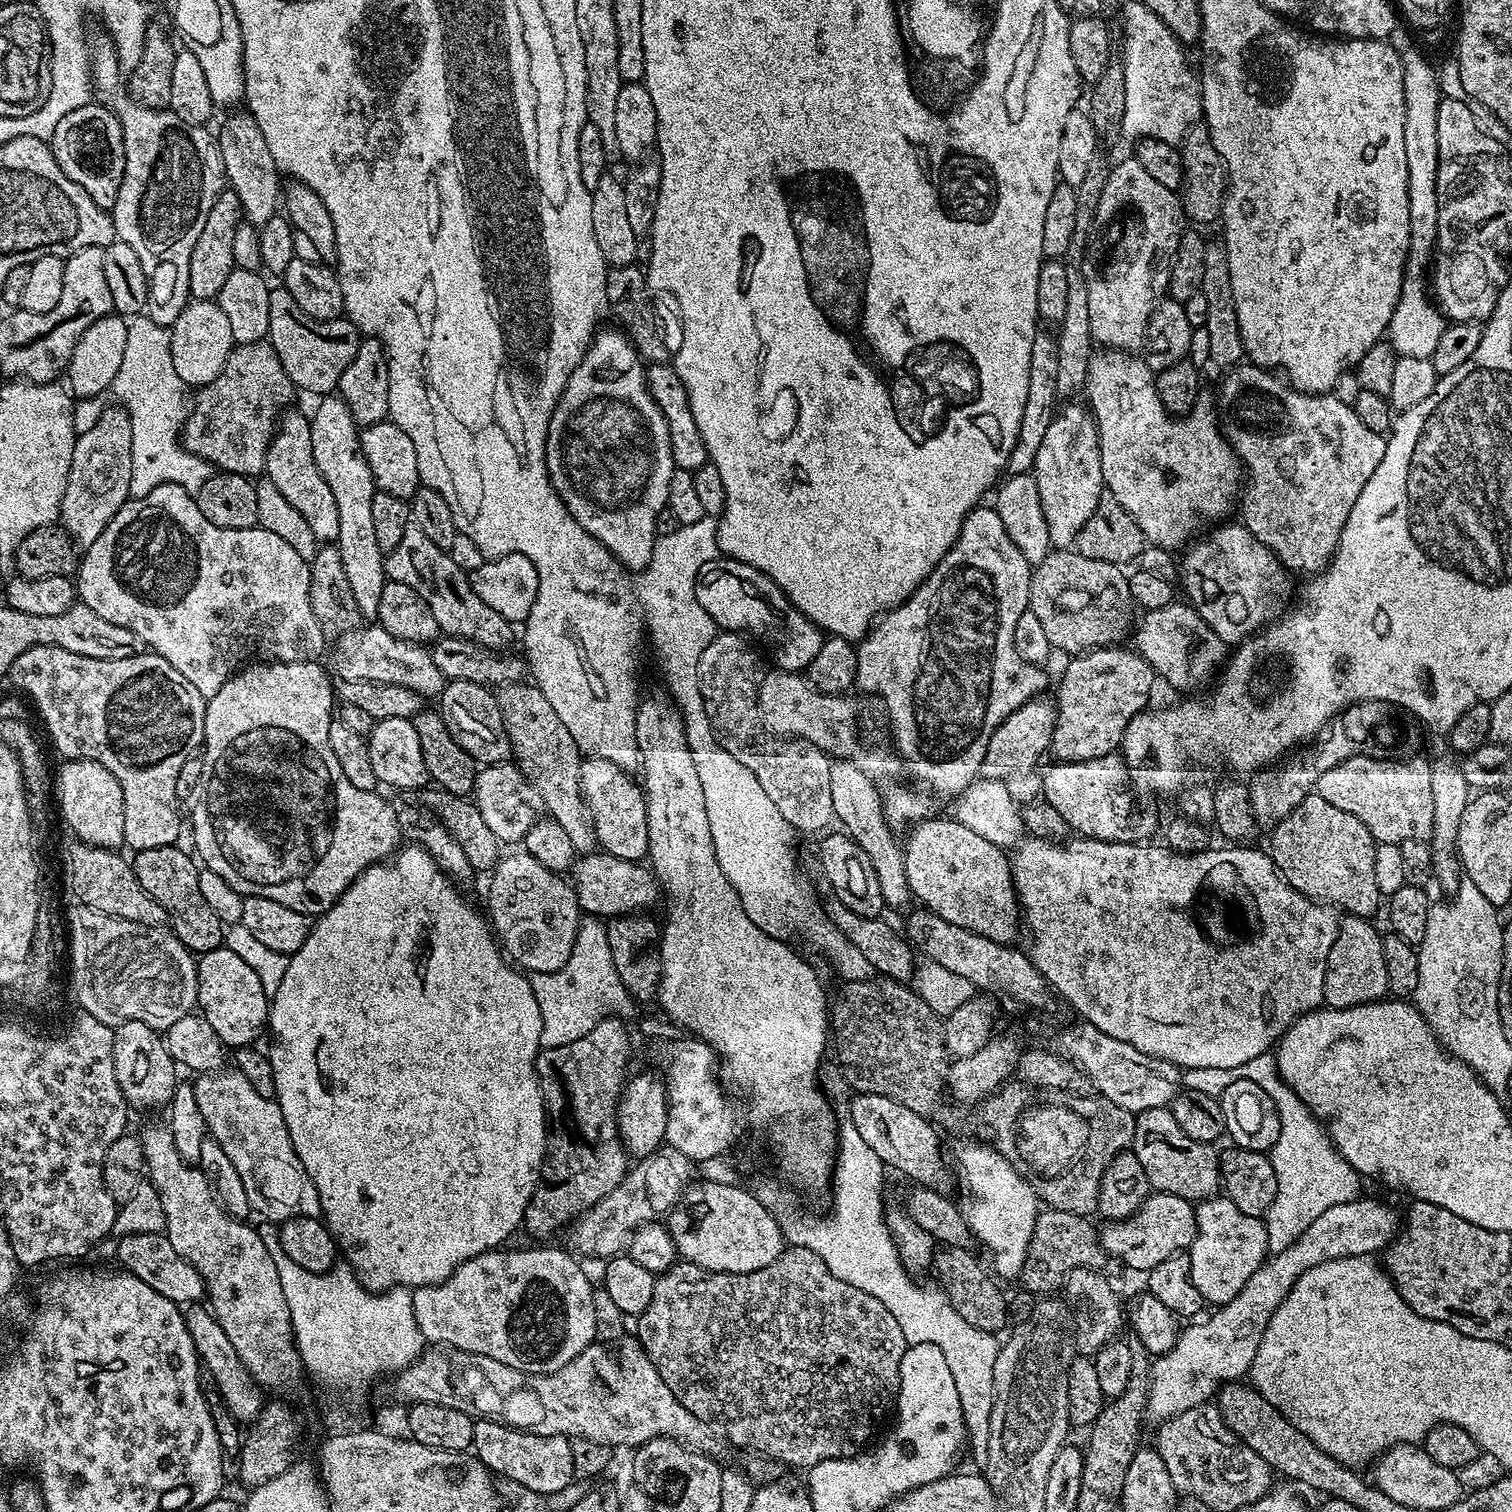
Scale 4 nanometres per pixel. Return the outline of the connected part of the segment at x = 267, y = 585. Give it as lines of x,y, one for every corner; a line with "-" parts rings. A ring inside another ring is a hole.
163,484
150,490
150,494
127,500
118,510
118,514
110,518
106,530
102,530
102,534
94,538
94,542
83,553
74,576
76,595
79,603
90,606
90,610
94,610
94,614
99,614
101,618
106,618
106,622
114,622
114,626
126,626
126,630
134,630
134,634
138,634
145,646
157,656
166,658
166,662
170,662
170,666
174,666
174,670
178,670
182,678
186,678
197,688
198,694
207,698
218,694
218,690
222,690
222,686
237,669
247,665
253,658
259,658
264,662
316,662
321,659
326,637
320,628
318,618
314,618
314,610
310,610
309,561
296,548
299,547
293,541
278,538
278,534
259,526
242,530
214,526
214,522
207,520
202,510
198,510
193,493
187,492
177,484

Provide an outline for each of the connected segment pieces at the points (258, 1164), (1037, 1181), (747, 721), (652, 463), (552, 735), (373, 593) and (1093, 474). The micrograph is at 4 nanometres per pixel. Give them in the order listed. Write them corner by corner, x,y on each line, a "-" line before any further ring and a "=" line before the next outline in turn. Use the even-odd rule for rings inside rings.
235,1070
201,1072
195,1077
192,1089
194,1098
198,1098
198,1110
202,1112
202,1118
208,1127
208,1136
216,1140
218,1146
226,1150
226,1158
234,1162
234,1170
238,1170
238,1178
242,1178
242,1186
246,1186
248,1207
253,1213
261,1212
263,1219
268,1222
283,1222
291,1216
321,1215
320,1195
290,1142
282,1110
275,1099
262,1098
262,1094
250,1086
249,1080
=
1008,1082
999,1090
993,1092
982,1104
982,1111
986,1113
988,1120
992,1120
992,1124
986,1128
987,1135
992,1136
990,1137
992,1147
995,1148
998,1154
1002,1154
1002,1158
1006,1158
1006,1162
1010,1162
1010,1166
1014,1166
1014,1170
1018,1170
1018,1174
1022,1174
1022,1178
1026,1178
1026,1182
1030,1182
1030,1186
1036,1192
1036,1195
1040,1197
1041,1201
1047,1207
1066,1210
1070,1214
1086,1217
1091,1217
1099,1209
1102,1174
1106,1170
1108,1163
1118,1153
1129,1151
1129,1142
1134,1138
1134,1126
1136,1125
1136,1116
1131,1112
1122,1110
1122,1106
1118,1106
1114,1102
1103,1098
1096,1099
1097,1101
1091,1100
1090,1097
1091,1095
1088,1094
1069,1094
1068,1092
1058,1092
1055,1090
1047,1092
1019,1082
=
717,631
710,646
702,650
702,658
696,667
702,702
716,735
716,743
753,772
762,790
769,795
770,802
778,806
793,828
802,834
823,833
828,828
827,824
833,823
836,814
834,794
830,794
832,760
827,752
809,740
773,738
766,731
758,707
756,656
747,642
739,632
=
623,331
595,333
592,345
580,360
580,365
570,374
570,378
564,387
564,393
550,418
548,427
548,445
544,448
544,465
548,468
548,476
552,480
554,490
562,498
562,502
570,510
572,517
580,523
587,532
598,542
608,547
608,551
629,570
642,570
650,562
652,551
658,539
655,532
655,523
660,511
668,507
668,495
670,494
670,478
675,474
677,467
670,450
670,430
666,426
666,418
662,418
662,410
658,410
658,402
648,392
646,382
646,364
636,345
=
532,682
505,684
495,693
495,698
502,710
502,722
506,726
506,734
512,747
511,759
520,769
520,773
534,786
534,790
538,790
538,794
544,803
544,812
552,820
558,822
562,826
562,830
566,830
566,834
570,838
570,846
574,846
574,850
578,854
597,851
598,845
594,826
588,808
584,805
582,790
580,789
582,753
574,742
574,738
570,738
570,730
566,730
562,718
558,718
558,713
554,710
554,706
550,706
546,694
542,694
542,690
=
328,394
321,400
324,401
317,406
316,413
311,413
310,416
312,422
310,426
310,446
314,450
314,462
318,462
318,470
322,474
322,478
326,478
326,486
330,486
330,490
334,490
334,502
338,502
338,547
342,554
342,567
346,569
346,579
350,581
350,590
354,593
354,599
358,601
358,610
360,611
361,617
363,617
365,621
372,622
376,620
376,615
378,614
378,598
382,598
382,586
386,583
386,577
384,575
385,553
380,551
378,537
374,535
374,517
370,511
370,502
378,489
374,478
370,474
370,466
366,462
364,451
360,448
360,433
355,418
350,414
350,406
346,406
346,402
339,394
=
1076,402
1065,403
1068,405
1065,408
1063,405
1052,417
1030,473
1038,482
1046,530
1050,530
1050,542
1056,550
1068,550
1075,545
1082,526
1086,526
1090,514
1098,510
1098,502
1106,494
1096,421
1085,405
1083,408
1072,403

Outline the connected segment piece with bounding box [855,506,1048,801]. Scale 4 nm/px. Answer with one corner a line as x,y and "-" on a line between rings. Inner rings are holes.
977,506
968,513
962,522
962,530
954,542
954,546
938,562
938,566
927,578
914,590
914,594
909,596
906,602
902,602
898,607
885,612
873,623
869,633
863,640
859,641
856,650
856,683
855,687
861,693
871,694
884,705
888,719
890,721
890,731
894,741
894,748
901,757
917,756
924,760
916,768
916,776
928,788
936,788
936,792
942,799
951,801
960,796
971,786
972,781
980,776
980,767
986,758
986,746
990,746
990,738
994,730
1007,716
1014,714
1014,710
1021,708
1027,700
1035,700
1041,695
1040,692
1048,684
1048,676
1045,669
1038,664
1031,664
1018,654
1014,646
1014,626
1022,614
1029,611
1028,599
1030,598
1030,582
1032,581
1033,565
1022,558
1022,550
1014,546
1010,534
1006,534
1006,526
1002,526
1002,518
998,518
995,507
-
936,752
936,764
928,760

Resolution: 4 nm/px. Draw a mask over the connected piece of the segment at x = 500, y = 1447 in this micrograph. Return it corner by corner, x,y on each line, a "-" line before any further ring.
477,1419
473,1426
471,1451
489,1473
505,1476
532,1492
541,1492
544,1498
561,1492
566,1485
573,1483
574,1458
570,1458
571,1449
572,1440
567,1436
539,1436
493,1420

